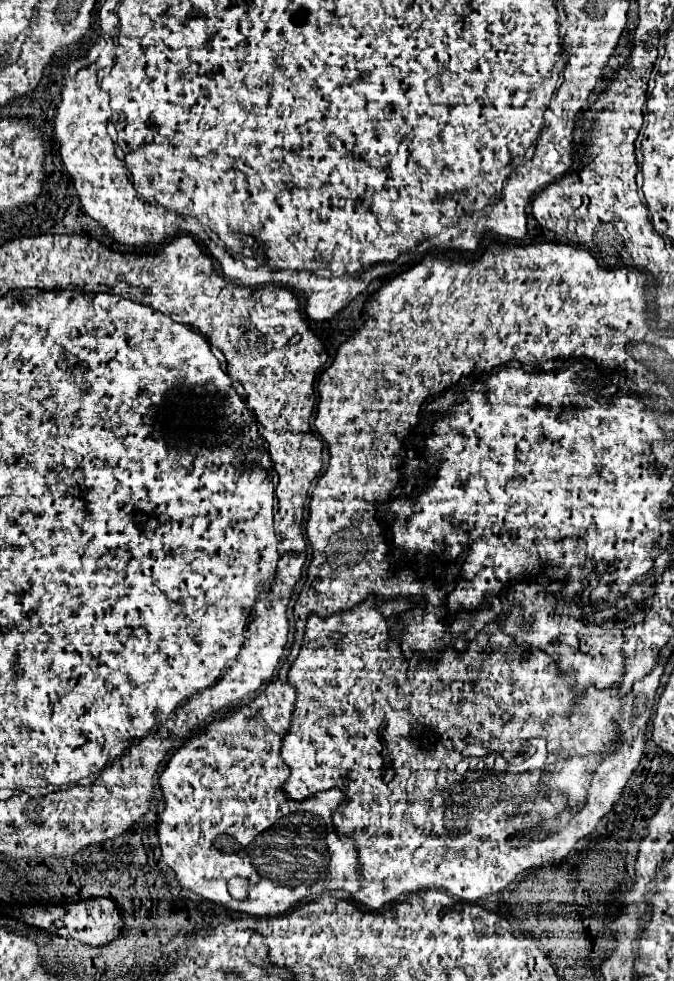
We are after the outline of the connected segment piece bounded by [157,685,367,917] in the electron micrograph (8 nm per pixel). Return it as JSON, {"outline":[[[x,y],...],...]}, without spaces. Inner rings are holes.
{"outline":[[[267,685],[251,703],[239,707],[223,721],[213,721],[205,733],[189,739],[171,757],[159,777],[165,797],[165,809],[157,827],[163,861],[177,873],[181,887],[233,911],[277,917],[307,897],[333,889],[345,889],[353,895],[367,883],[359,877],[355,843],[351,837],[341,839],[331,825],[333,811],[347,805],[347,793],[335,787],[319,791],[307,801],[291,801],[287,793],[283,793],[291,769],[281,757],[281,743],[291,727],[295,699],[297,693],[293,685]],[[231,877],[247,879],[245,897],[235,899],[229,893]]]}

